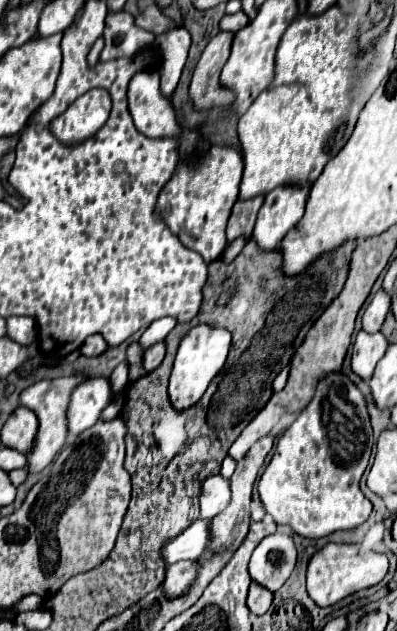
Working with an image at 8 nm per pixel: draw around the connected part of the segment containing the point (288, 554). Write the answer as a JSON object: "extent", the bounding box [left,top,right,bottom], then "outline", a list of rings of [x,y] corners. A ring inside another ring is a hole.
{"extent":[248,533,296,591],"outline":[[[276,533],[264,539],[260,547],[252,553],[248,573],[252,581],[266,587],[268,591],[278,591],[296,567],[296,547],[290,535]]]}

